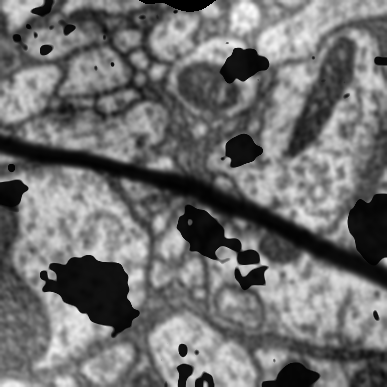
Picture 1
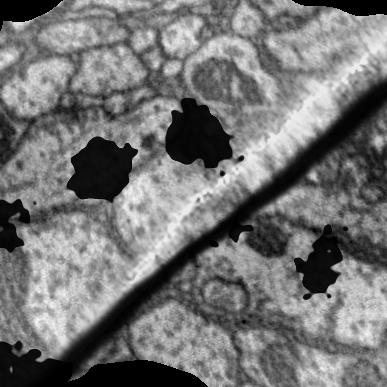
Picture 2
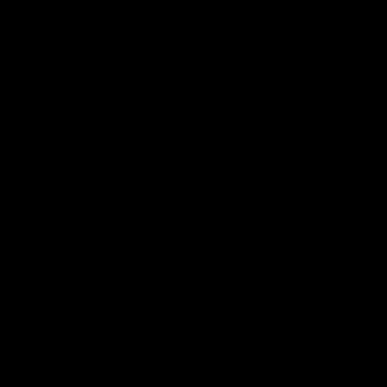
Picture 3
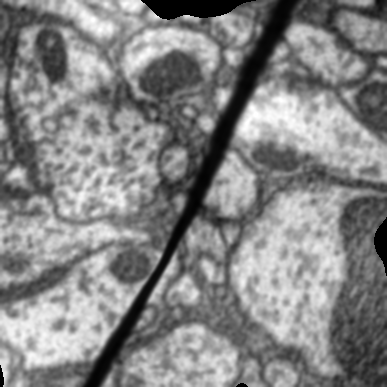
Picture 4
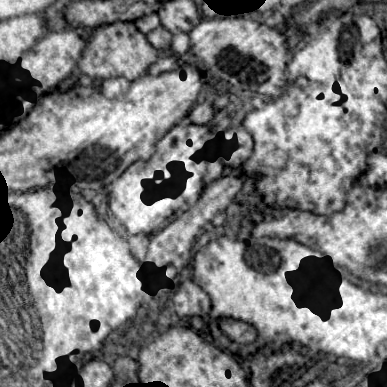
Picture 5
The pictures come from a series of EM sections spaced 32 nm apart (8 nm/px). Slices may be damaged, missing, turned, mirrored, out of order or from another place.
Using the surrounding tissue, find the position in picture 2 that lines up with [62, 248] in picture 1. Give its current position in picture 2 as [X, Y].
[69, 300]

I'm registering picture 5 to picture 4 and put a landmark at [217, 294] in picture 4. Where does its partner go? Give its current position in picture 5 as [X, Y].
[157, 300]

